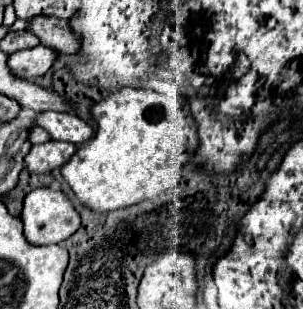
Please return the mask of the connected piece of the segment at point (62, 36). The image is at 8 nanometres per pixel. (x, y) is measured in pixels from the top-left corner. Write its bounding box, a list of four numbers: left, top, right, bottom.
[28,17,80,53]

